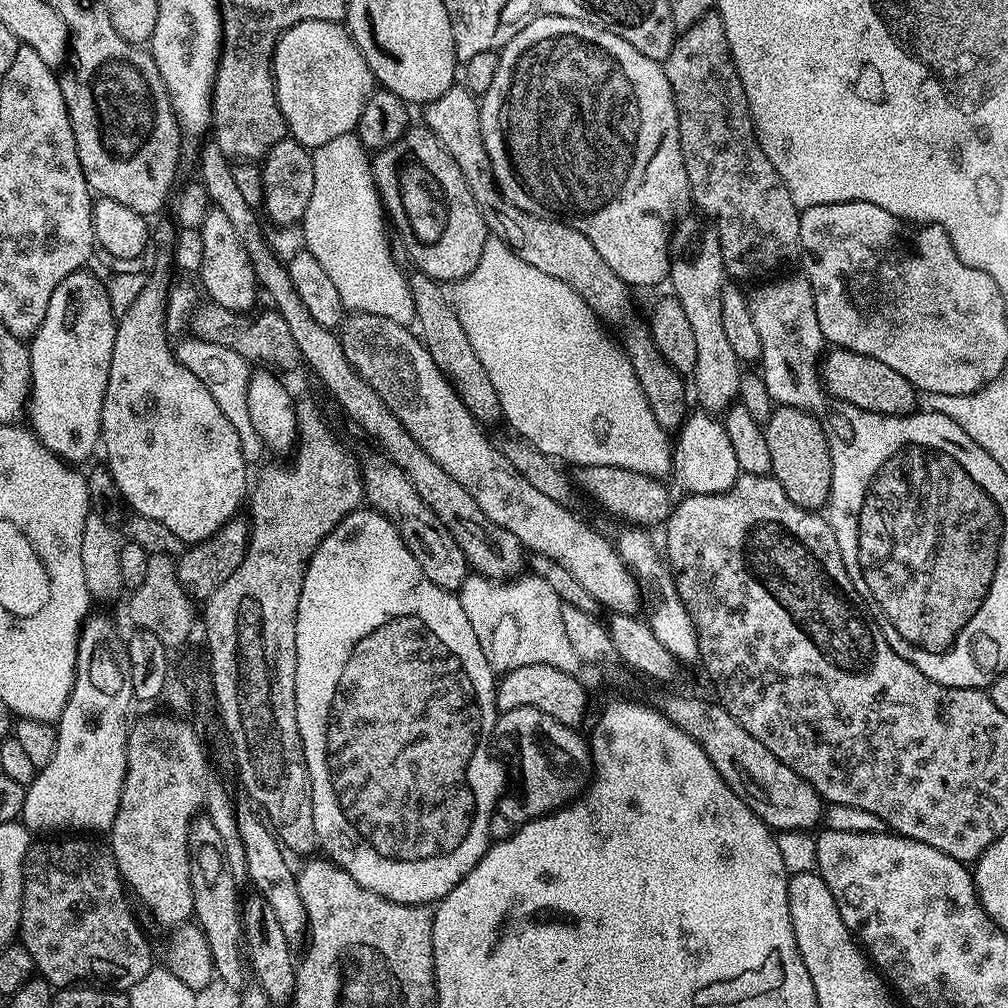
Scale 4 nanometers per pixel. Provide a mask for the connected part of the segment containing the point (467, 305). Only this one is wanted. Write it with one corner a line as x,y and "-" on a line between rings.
489,238
484,243
484,249
478,258
478,266
474,266
474,270
465,280
455,281
453,288
456,289
451,289
450,299
455,307
458,322
462,324
466,338
470,338
470,346
474,346
474,354
478,354
478,362
482,362
490,382
494,382
498,402
504,411
503,419
506,424
508,420
509,426
513,428
511,431
517,437
529,442
552,460
556,462
565,460
566,463
572,464
571,466
585,464
622,466
626,470
638,470
640,474
650,474
661,478
667,477
673,471
669,433
658,426
658,422
646,402
646,394
642,390
642,386
638,386
638,378
634,374
631,362
617,345
615,348
604,337
603,330
605,331
605,329
596,313
574,289
566,286
566,282
558,282
558,278
550,278
550,274
542,274
542,270
534,270
534,266
530,266
530,262
522,262
522,258
518,258
518,254
510,251
504,240

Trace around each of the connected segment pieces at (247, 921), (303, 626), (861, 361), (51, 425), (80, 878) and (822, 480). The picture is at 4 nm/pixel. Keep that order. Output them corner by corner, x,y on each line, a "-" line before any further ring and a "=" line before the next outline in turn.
252,894
241,905
241,924
244,930
245,955
249,963
251,975
255,978
257,987
267,994
267,998
274,1006
291,1001
295,995
296,970
295,959
292,960
292,946
288,943
274,910
261,896
=
367,506
357,508
314,550
302,582
302,594
298,598
298,614
296,615
296,717
298,718
300,741
304,747
308,777
312,783
316,839
322,852
324,848
323,855
331,860
336,867
346,870
346,874
350,874
350,878
354,878
354,882
358,882
366,890
374,890
374,894
378,894
382,898
393,900
399,904
426,904
432,906
446,894
450,894
450,890
454,890
454,886
458,882
462,882
462,878
466,873
474,870
474,866
483,858
490,847
488,823
492,813
497,811
501,795
506,788
505,765
503,768
492,757
493,749
490,747
490,741
496,731
496,717
498,715
496,711
496,686
497,681
494,679
493,670
486,662
486,654
482,654
482,646
478,646
478,637
474,635
474,626
470,626
470,618
466,618
466,610
462,610
459,595
456,592
447,592
438,586
434,586
434,582
430,582
430,578
426,578
426,574
422,574
422,566
418,566
418,562
414,562
414,554
410,554
410,550
406,550
406,542
402,542
398,530
394,530
392,523
382,513
374,512
=
833,347
831,351
820,364
820,378
832,400
842,400
856,408
883,416
906,416
917,411
916,388
909,380
902,378
898,370
890,370
890,366
878,362
878,358
866,358
854,350
=
81,270
70,274
61,282
58,290
50,294
46,318
42,318
42,326
38,326
30,341
32,394
28,397
27,423
30,425
30,431
40,439
42,447
73,466
79,465
79,460
86,459
98,448
102,402
106,394
110,358
114,354
117,319
117,313
112,310
108,290
102,280
100,284
98,277
91,276
88,270
=
40,838
37,840
40,841
37,844
35,841
29,847
28,856
24,860
24,893
22,894
22,914
18,933
19,943
23,944
26,950
30,950
35,971
56,990
76,986
81,982
95,982
97,985
107,986
112,990
127,990
138,982
142,982
142,978
146,978
146,974
154,967
152,948
148,945
143,930
136,925
131,910
128,909
129,897
126,895
124,881
120,878
120,871
111,847
107,843
99,844
96,841
99,839
96,838
=
776,406
763,429
770,446
771,475
786,490
786,498
808,512
823,509
830,498
832,459
821,417
801,408

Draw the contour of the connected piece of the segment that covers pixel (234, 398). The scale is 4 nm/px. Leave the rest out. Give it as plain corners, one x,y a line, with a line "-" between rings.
195,338
187,339
180,345
178,343
175,345
174,351
178,362
182,362
182,366
186,366
186,370
190,370
190,374
194,374
194,378
198,378
202,382
202,386
206,386
206,390
210,390
210,398
214,398
214,402
218,402
218,410
222,410
222,414
226,414
230,426
234,426
234,430
238,430
244,461
249,466
259,465
265,459
263,456
266,456
266,446
260,435
254,430
254,422
250,422
250,406
246,406
250,375
248,361
242,359
238,354
234,354
234,350
226,350
226,346
214,346
214,342

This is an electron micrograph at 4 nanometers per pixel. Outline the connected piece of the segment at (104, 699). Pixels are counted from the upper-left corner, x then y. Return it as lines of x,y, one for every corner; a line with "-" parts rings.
89,615
83,626
80,628
80,637
78,638
78,650
76,651
76,677
74,678
74,686
70,690
70,698
66,702
66,706
62,710
60,719
56,724
56,733
58,734
58,746
54,750
54,758
50,758
50,762
46,767
39,769
34,778
34,782
27,785
28,793
26,794
26,806
24,807
24,815
22,823
29,833
32,834
100,834
96,832
107,833
112,827
114,818
118,814
118,802
122,798
122,786
126,778
126,746
128,745
128,729
130,727
130,715
128,711
134,705
134,697
132,695
132,684
128,681
128,673
126,671
126,640
116,629
116,624
108,616

